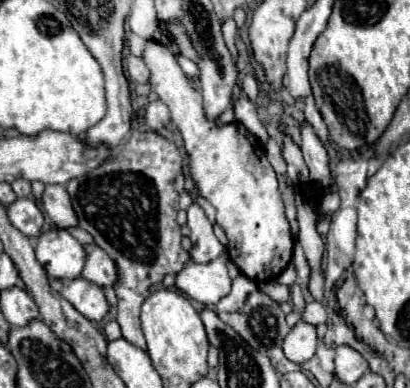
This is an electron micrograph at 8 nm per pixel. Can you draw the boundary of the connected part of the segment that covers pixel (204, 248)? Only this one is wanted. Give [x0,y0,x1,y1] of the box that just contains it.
[187,201,225,263]

